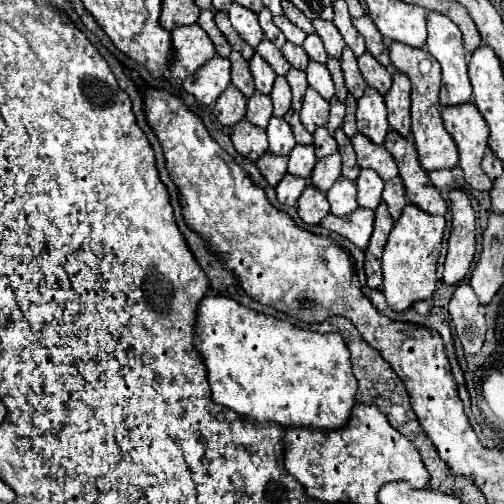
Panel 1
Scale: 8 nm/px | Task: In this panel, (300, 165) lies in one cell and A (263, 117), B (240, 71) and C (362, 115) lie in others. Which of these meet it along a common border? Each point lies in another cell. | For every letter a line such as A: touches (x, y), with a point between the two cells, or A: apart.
A: apart
B: apart
C: apart

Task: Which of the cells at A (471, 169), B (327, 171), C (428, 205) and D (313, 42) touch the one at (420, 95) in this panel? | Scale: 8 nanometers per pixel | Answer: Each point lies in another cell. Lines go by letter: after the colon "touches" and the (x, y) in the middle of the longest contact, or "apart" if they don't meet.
A: touches (450, 135)
B: apart
C: touches (418, 158)
D: apart

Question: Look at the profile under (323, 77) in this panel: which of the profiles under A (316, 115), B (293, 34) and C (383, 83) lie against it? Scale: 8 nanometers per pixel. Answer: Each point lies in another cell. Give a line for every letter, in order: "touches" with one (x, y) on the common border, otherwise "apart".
A: touches (318, 93)
B: apart
C: apart

